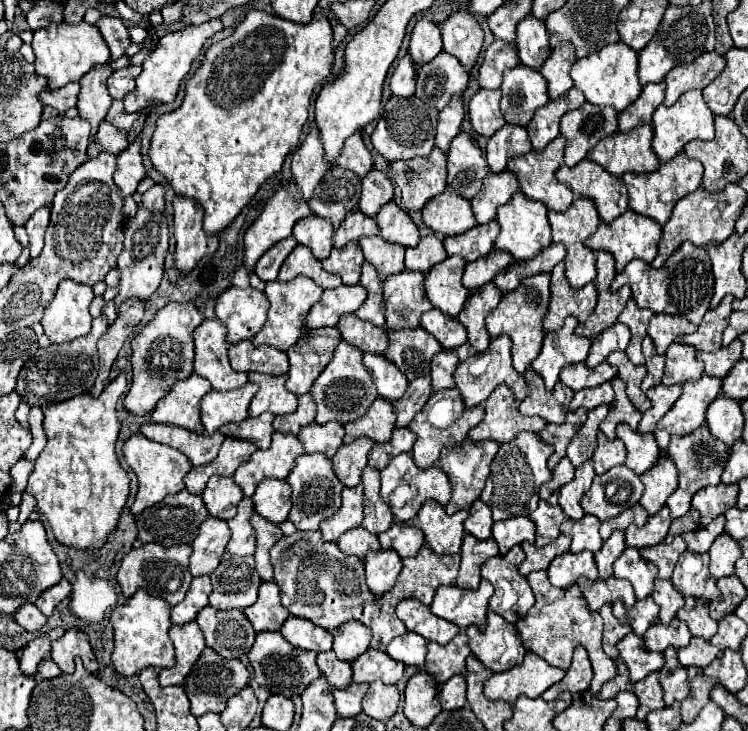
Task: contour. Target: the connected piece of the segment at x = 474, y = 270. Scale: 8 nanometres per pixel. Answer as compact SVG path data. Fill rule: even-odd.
M490 250L490 254L482 256L478 262L470 262L464 268L464 278L462 284L468 290L478 290L484 284L492 282L494 276L498 272L502 272L502 268L506 268L506 264L512 262L512 256L508 252L502 250Z

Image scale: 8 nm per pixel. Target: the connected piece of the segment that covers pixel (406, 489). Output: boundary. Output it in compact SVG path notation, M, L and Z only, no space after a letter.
M398 454L394 460L390 460L390 464L382 470L382 488L380 488L380 496L382 500L392 508L392 514L400 520L400 522L408 522L412 520L420 506L434 498L438 500L442 506L448 504L452 494L448 476L442 472L442 468L438 466L430 466L430 468L418 468L412 460L412 454Z

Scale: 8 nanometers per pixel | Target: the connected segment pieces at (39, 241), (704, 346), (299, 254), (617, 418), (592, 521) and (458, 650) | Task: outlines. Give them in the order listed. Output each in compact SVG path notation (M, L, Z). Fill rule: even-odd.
M40 208L38 212L34 212L34 216L30 216L30 220L24 226L26 234L30 236L30 258L36 258L44 246L44 232L48 226L48 216L50 216L50 210Z
M726 296L718 308L714 310L708 310L704 314L704 320L702 324L698 326L698 330L694 334L688 334L688 336L682 336L680 342L684 344L690 344L694 346L696 350L706 350L706 352L716 352L720 350L722 346L722 332L726 328L726 322L728 322L728 316L732 312L732 296Z
M298 244L298 246L292 250L292 254L284 260L284 264L282 264L282 268L280 268L280 274L278 274L278 280L286 282L286 280L296 278L298 274L312 278L312 280L314 280L318 286L322 286L322 288L336 288L336 286L342 284L340 276L326 272L326 270L322 268L320 260L316 260L316 258L312 256L310 248L302 246L302 244Z
M618 376L612 378L612 388L614 388L614 392L616 392L614 402L610 404L608 416L600 422L600 430L602 430L610 440L616 438L616 426L618 426L620 422L630 424L630 428L636 430L636 428L638 428L638 422L640 422L640 418L642 418L642 414L640 414L640 412L632 406L632 402L628 400L628 396L626 396L626 384L624 384Z
M586 514L580 520L566 520L560 530L562 534L568 534L572 538L570 552L582 552L582 550L598 552L602 546L598 528L600 528L600 520L596 516Z
M460 632L454 636L446 646L438 642L428 642L428 656L426 656L426 672L434 676L436 682L446 682L454 674L466 672L466 658L470 654L466 634Z

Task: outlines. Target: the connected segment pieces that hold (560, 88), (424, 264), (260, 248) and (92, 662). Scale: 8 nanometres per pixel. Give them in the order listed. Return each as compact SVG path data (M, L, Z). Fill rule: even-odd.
M556 44L544 66L540 68L542 76L548 80L548 96L550 100L558 100L564 92L572 88L570 66L574 64L574 48L570 44Z
M434 234L420 238L418 246L406 248L406 270L418 270L418 272L428 272L434 264L446 260L446 250L442 246L442 240Z
M292 184L292 186L288 186L288 188L280 190L280 192L276 192L276 194L268 200L264 212L258 216L258 220L248 228L248 232L246 232L246 236L244 236L244 244L246 244L244 266L246 266L248 270L252 270L254 264L258 262L258 258L260 258L268 248L272 248L276 242L280 242L280 240L292 236L292 226L296 224L296 220L306 218L306 216L310 216L310 214L312 214L312 210L308 208L308 202L302 198L302 192L300 192L300 188L298 188L296 184Z
M68 630L62 638L58 638L54 642L52 648L52 660L58 664L58 668L64 674L72 674L74 672L74 658L82 658L84 668L92 674L98 672L98 662L96 656L88 644L88 636L80 630Z

